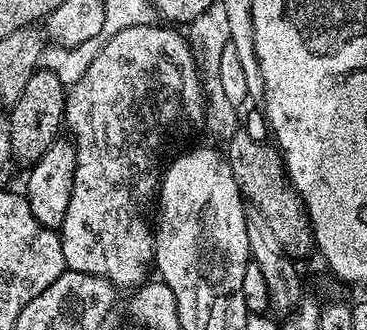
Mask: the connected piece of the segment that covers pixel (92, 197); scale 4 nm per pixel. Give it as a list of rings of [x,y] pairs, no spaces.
[[[152,24],[150,26],[130,26],[121,32],[117,32],[112,38],[104,41],[103,47],[97,52],[97,56],[89,64],[89,68],[85,68],[81,78],[67,90],[67,103],[63,108],[63,120],[66,129],[71,129],[72,135],[70,134],[70,137],[75,144],[77,168],[73,172],[73,192],[69,196],[69,212],[65,212],[65,220],[61,227],[65,267],[73,272],[104,277],[116,288],[122,288],[122,286],[138,288],[149,278],[146,266],[150,267],[155,257],[155,240],[152,223],[147,223],[147,209],[150,208],[151,204],[153,206],[153,199],[160,189],[161,165],[159,166],[159,153],[162,152],[163,145],[170,140],[171,134],[177,133],[178,130],[191,130],[194,126],[199,128],[204,125],[203,86],[200,82],[195,54],[190,41],[184,35],[182,38],[175,30],[178,29],[168,28],[163,24]]]

